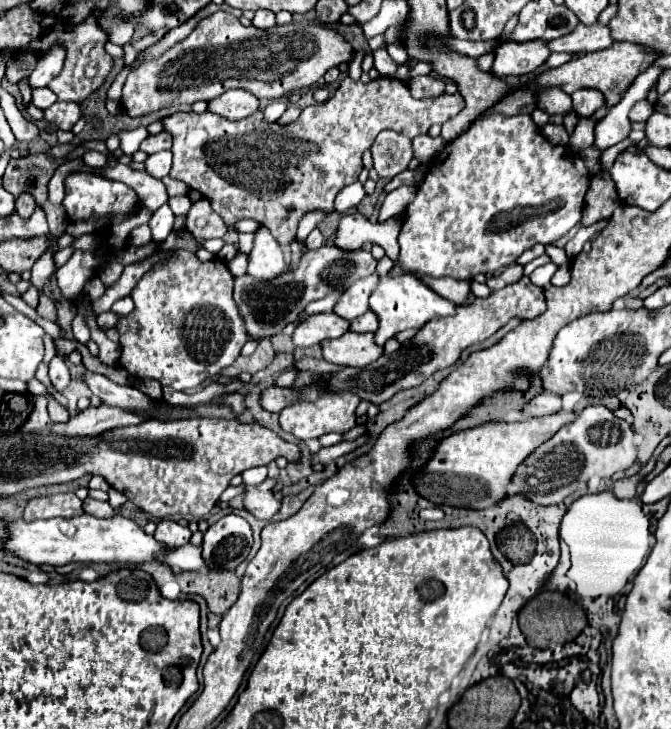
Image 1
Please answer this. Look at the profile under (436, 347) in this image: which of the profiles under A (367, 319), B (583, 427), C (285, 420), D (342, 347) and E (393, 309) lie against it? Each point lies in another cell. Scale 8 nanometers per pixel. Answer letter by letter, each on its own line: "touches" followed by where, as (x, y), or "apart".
A: apart
B: apart
C: touches (344, 390)
D: touches (365, 365)
E: touches (439, 316)

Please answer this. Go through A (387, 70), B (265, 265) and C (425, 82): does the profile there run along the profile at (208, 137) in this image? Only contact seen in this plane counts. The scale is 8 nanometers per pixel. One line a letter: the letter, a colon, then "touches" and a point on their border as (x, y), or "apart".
A: touches (387, 77)
B: touches (273, 235)
C: touches (422, 98)

